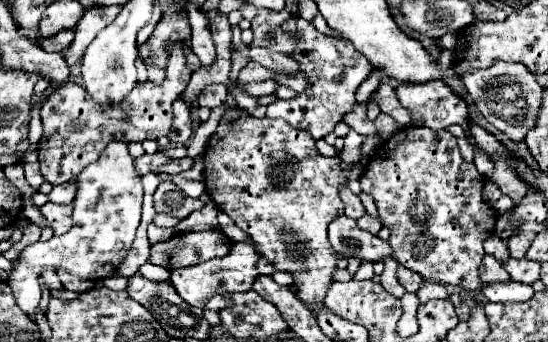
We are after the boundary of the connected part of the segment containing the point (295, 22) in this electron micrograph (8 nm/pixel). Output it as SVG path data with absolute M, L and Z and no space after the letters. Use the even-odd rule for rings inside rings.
M292 17L284 21L282 29L300 33L300 43L292 53L292 57L300 63L300 69L306 73L312 87L296 95L296 99L274 101L272 105L268 105L266 115L272 119L280 117L288 121L294 129L304 129L314 139L322 139L326 133L330 133L336 127L338 121L342 121L342 115L352 109L354 93L360 87L360 83L372 73L372 65L364 61L364 55L358 53L350 41L322 35L316 31L316 27L310 21L302 17Z

